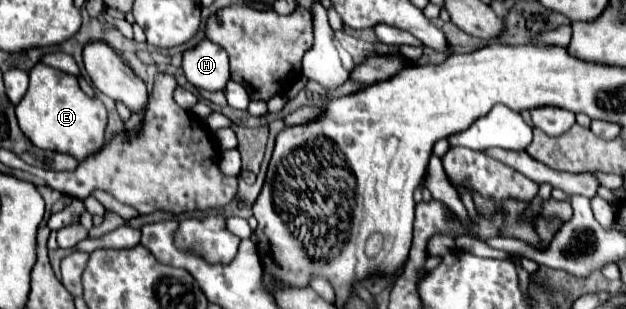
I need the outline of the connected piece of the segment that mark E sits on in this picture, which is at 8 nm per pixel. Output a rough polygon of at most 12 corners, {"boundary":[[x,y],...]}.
{"boundary":[[30,70],[20,130],[84,160],[104,144],[106,108],[78,80]]}

